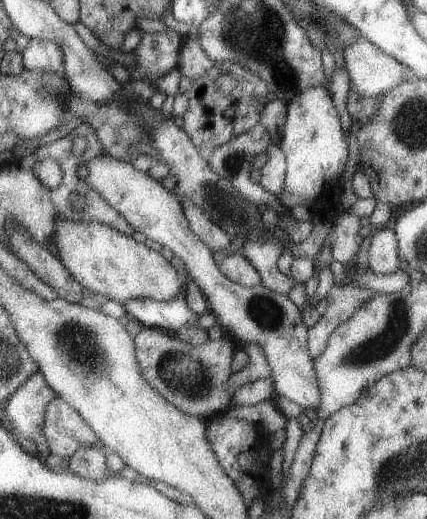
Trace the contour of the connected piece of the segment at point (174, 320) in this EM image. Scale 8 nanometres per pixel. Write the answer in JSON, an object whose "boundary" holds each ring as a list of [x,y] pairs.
{"boundary":[[[179,293],[181,297],[175,297],[171,301],[154,301],[153,299],[141,299],[135,297],[130,301],[121,303],[126,316],[137,321],[141,326],[165,329],[175,335],[183,327],[203,327],[211,329],[217,325],[213,311],[207,311],[205,315],[195,315],[186,307],[185,293]]]}

